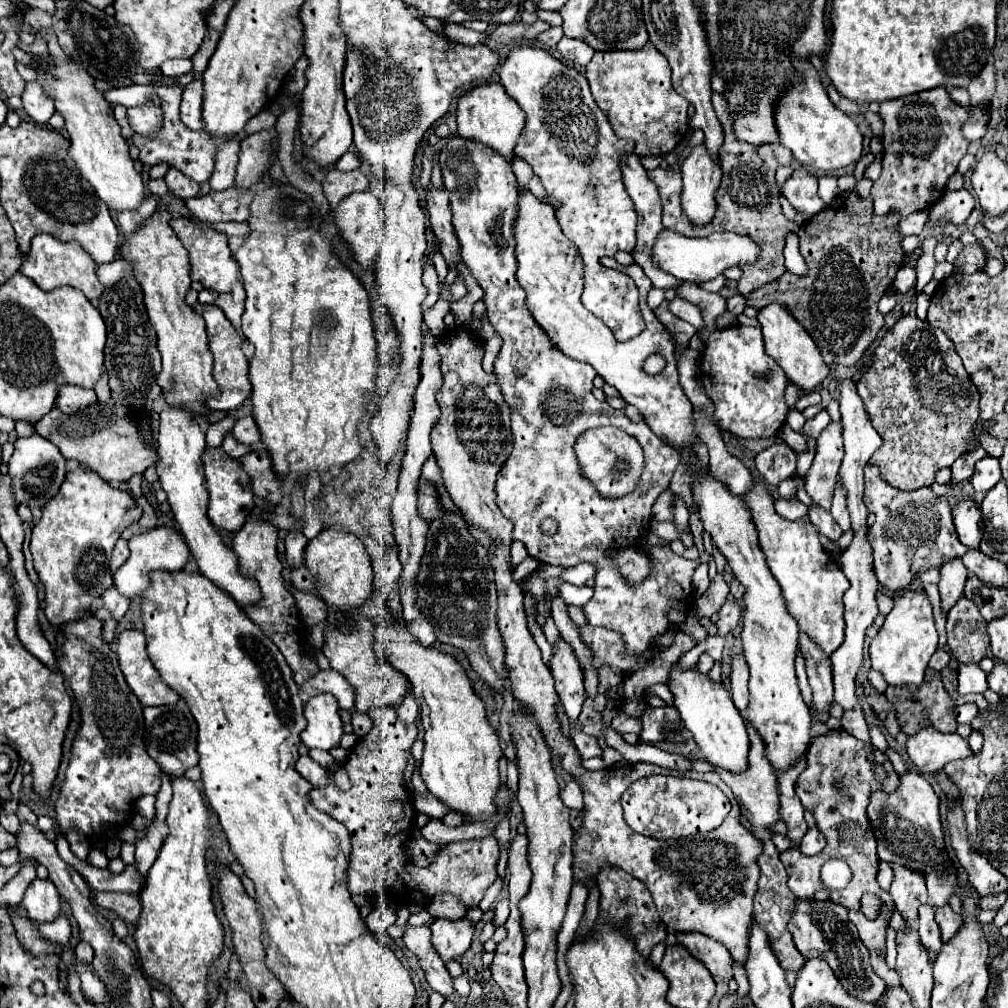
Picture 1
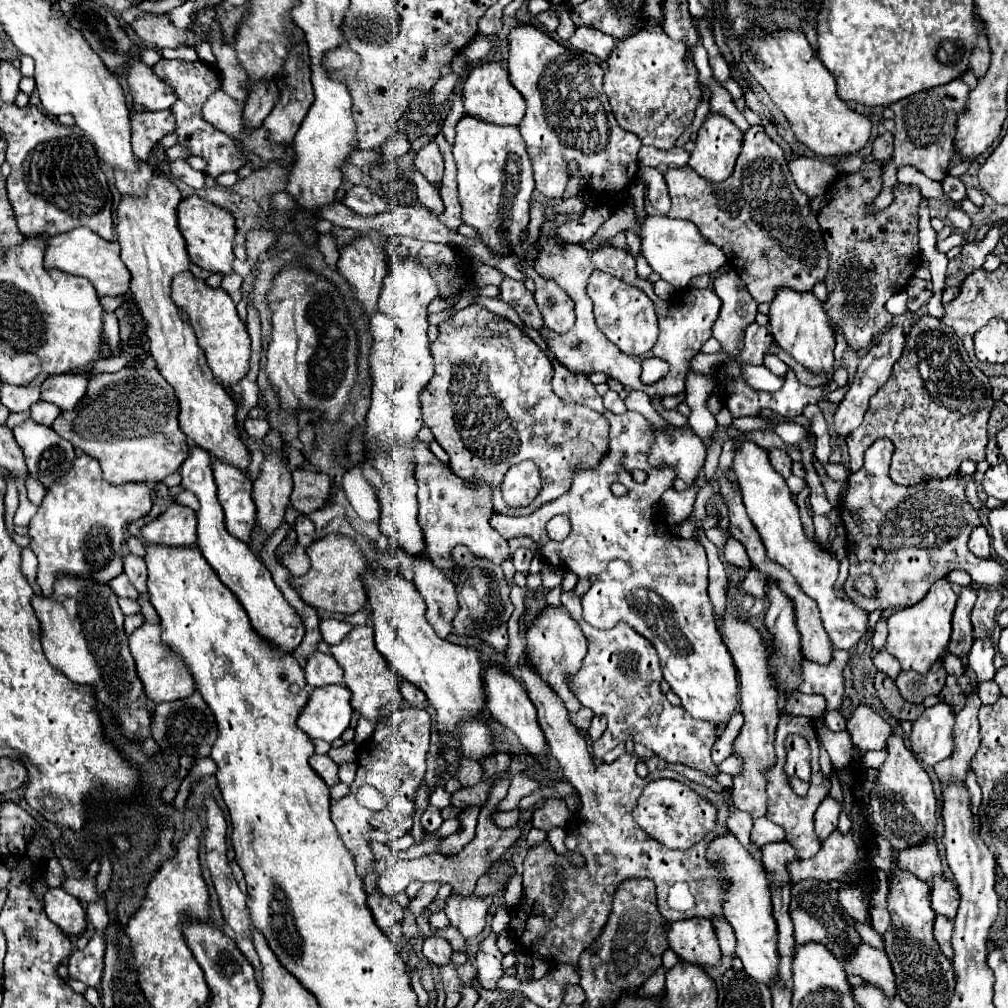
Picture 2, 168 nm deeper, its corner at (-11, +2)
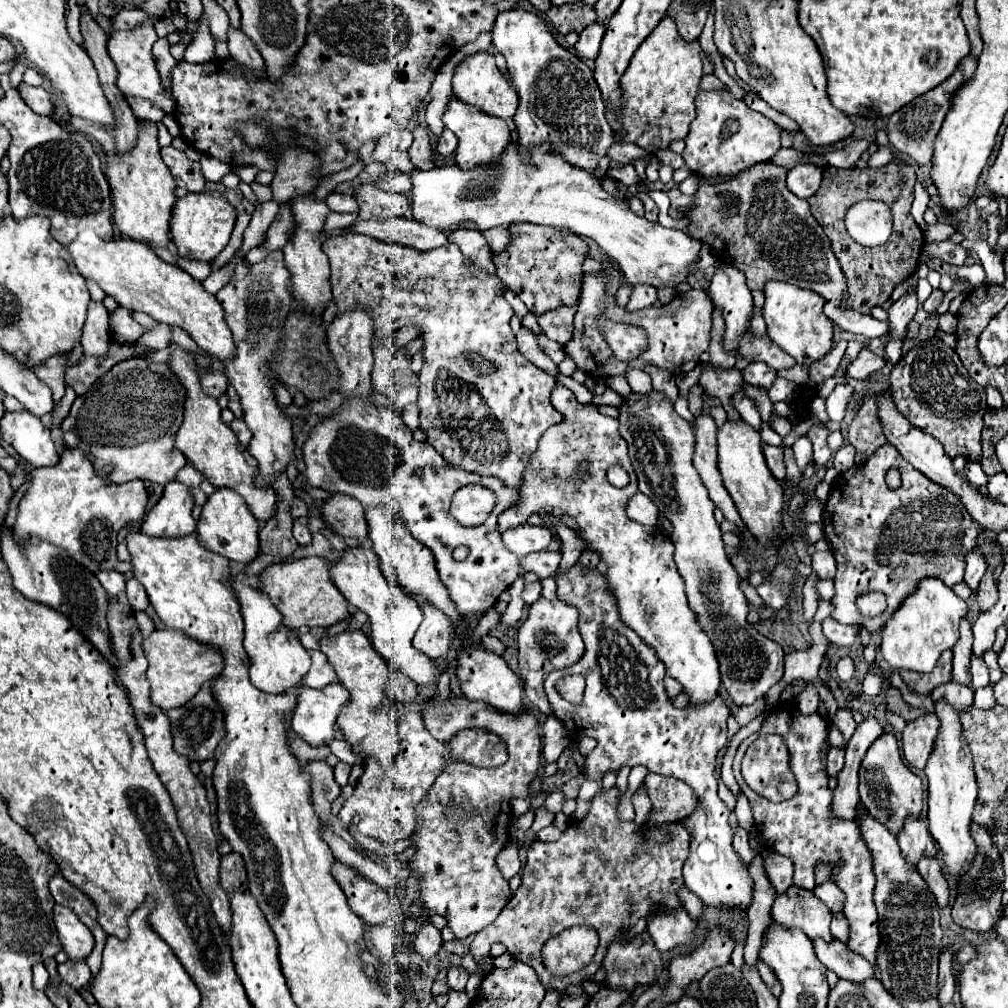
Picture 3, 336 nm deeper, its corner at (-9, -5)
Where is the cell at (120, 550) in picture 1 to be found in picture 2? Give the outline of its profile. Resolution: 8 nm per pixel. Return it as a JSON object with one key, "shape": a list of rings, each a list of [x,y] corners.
{"shape":[[[136,554],[124,556],[124,574],[130,578],[138,592],[146,592],[146,562]]]}

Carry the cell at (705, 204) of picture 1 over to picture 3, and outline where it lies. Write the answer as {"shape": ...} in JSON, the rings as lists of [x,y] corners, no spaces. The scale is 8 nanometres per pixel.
{"shape":[[[726,89],[698,91],[696,119],[690,123],[684,143],[686,149],[682,157],[692,173],[700,177],[738,175],[760,161],[772,159],[772,155],[780,149],[780,129],[762,113],[750,109],[744,101],[738,101]]]}

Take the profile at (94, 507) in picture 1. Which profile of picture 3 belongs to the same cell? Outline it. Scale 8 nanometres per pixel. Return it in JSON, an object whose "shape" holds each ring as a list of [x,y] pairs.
{"shape":[[[70,447],[60,453],[60,463],[52,467],[32,469],[28,473],[30,487],[18,503],[14,537],[18,541],[24,541],[26,537],[40,537],[48,543],[54,543],[66,549],[70,557],[74,557],[92,573],[114,569],[114,563],[118,561],[118,531],[128,521],[140,521],[144,517],[146,491],[140,481],[134,481],[130,485],[108,483],[105,474],[111,470],[112,467],[109,466],[103,473],[98,473],[86,451]]]}

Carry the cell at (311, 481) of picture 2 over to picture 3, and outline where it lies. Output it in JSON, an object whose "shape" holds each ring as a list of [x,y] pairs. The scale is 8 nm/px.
{"shape":[[[332,495],[330,501],[320,505],[324,519],[344,537],[356,537],[362,543],[368,539],[364,507],[348,495]]]}

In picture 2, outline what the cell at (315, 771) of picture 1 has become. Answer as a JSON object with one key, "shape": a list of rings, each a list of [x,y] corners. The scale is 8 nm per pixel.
{"shape":[[[314,754],[310,758],[310,766],[320,774],[320,778],[332,788],[334,784],[338,784],[338,764],[330,758],[330,756],[320,756],[320,754]]]}

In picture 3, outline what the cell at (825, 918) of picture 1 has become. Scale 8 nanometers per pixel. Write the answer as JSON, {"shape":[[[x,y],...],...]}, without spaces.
{"shape":[[[796,885],[788,887],[784,895],[778,895],[772,903],[772,919],[786,927],[802,929],[810,939],[832,941],[830,935],[830,911],[828,907],[806,889]]]}

